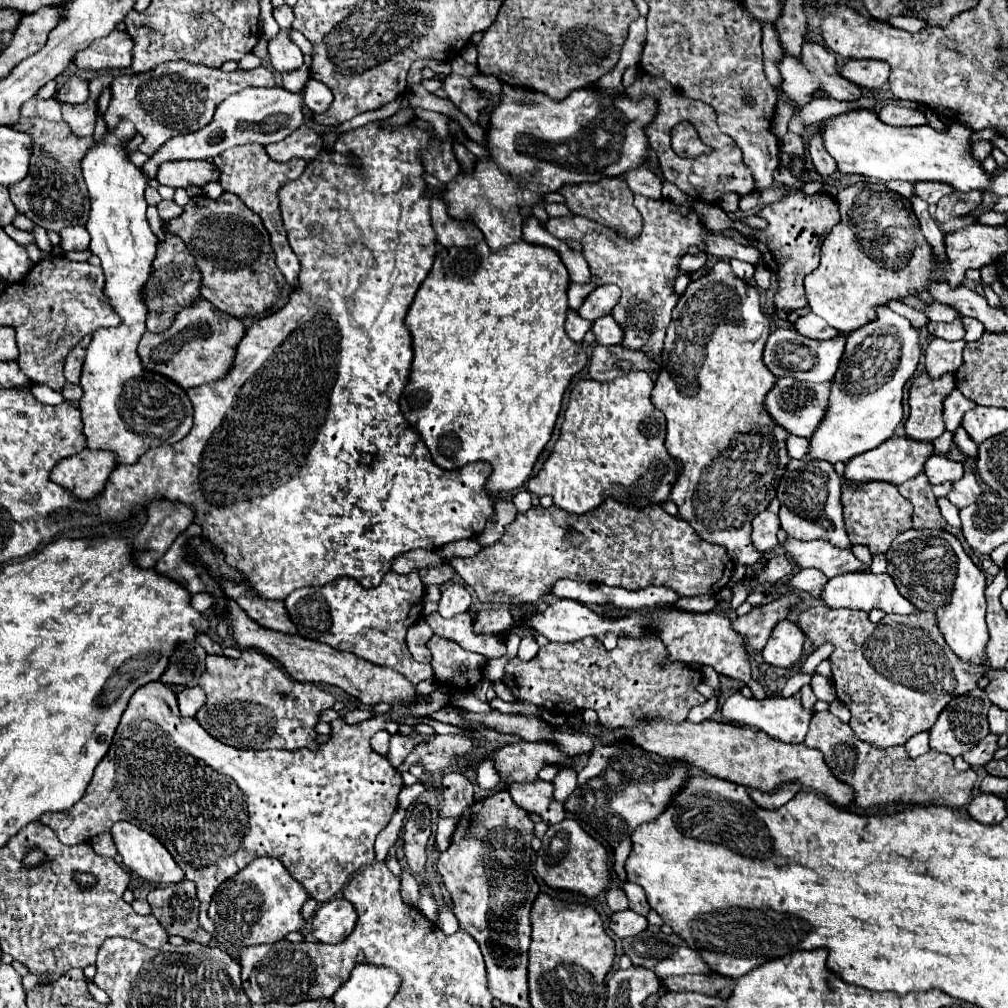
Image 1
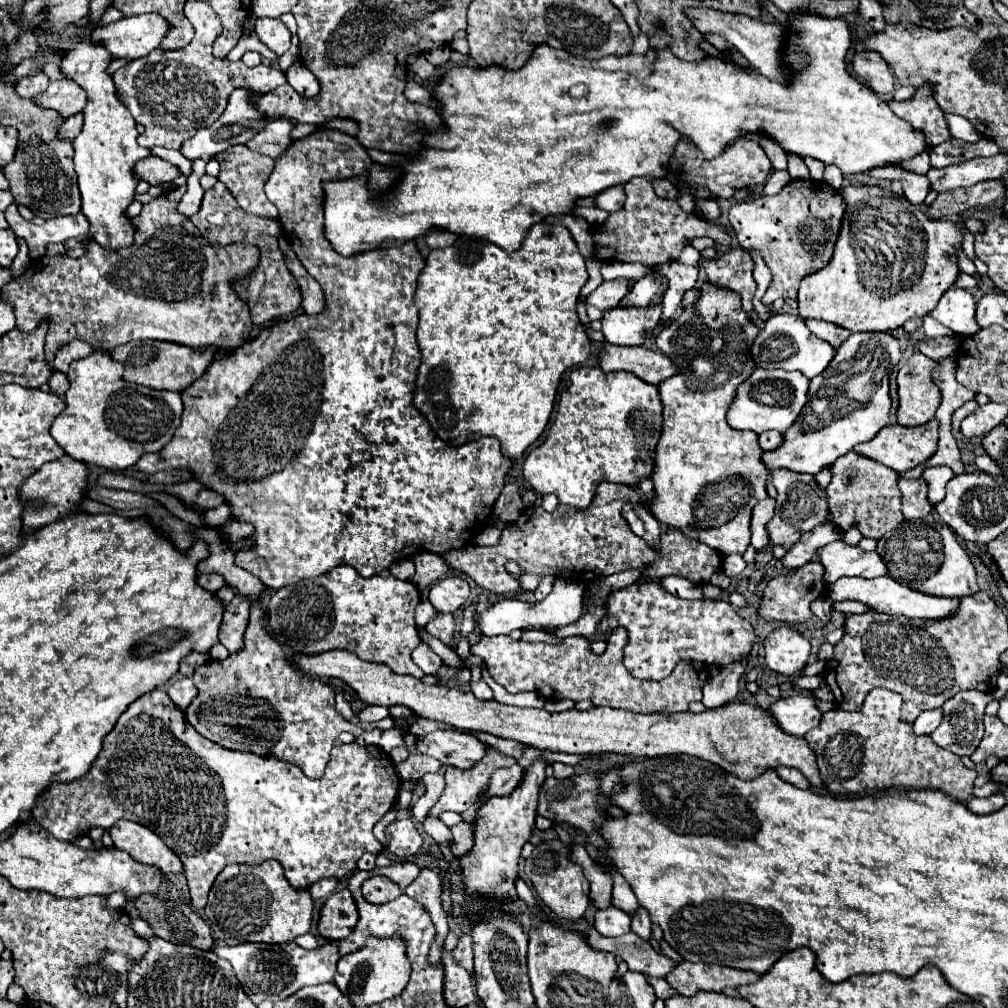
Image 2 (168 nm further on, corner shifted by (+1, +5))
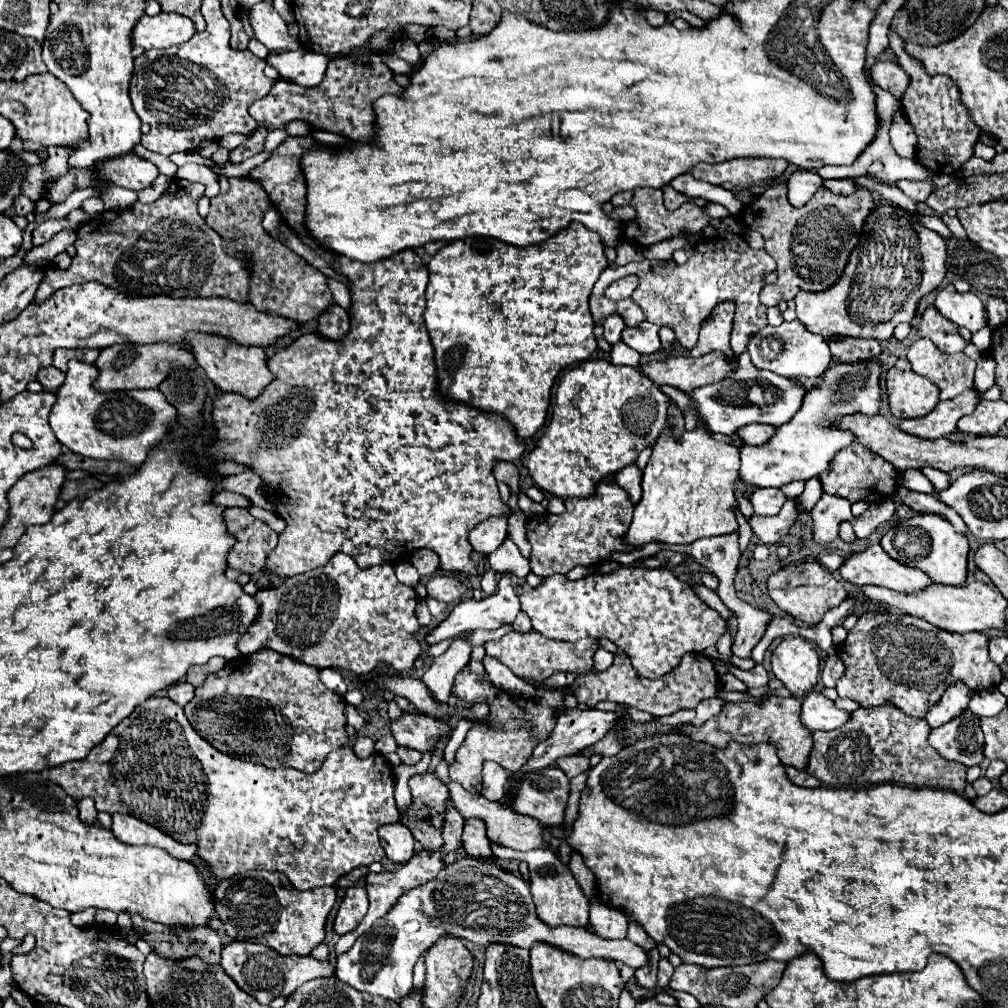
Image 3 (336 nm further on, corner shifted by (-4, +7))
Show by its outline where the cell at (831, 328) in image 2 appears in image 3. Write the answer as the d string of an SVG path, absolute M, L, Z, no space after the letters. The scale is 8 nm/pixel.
M838 338L828 342L832 356L840 362L868 362L880 356L880 344L876 340L854 340L854 338Z

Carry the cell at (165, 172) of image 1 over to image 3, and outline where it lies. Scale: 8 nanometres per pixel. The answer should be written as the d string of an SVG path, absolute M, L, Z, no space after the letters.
M126 154L112 160L102 160L94 164L94 168L76 168L74 186L82 190L102 184L114 184L138 192L142 188L148 188L158 174L160 172L152 162L136 154Z

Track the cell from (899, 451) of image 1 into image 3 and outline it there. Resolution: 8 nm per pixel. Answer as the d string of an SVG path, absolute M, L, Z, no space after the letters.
M968 388L966 392L962 392L956 398L938 402L938 406L928 416L902 420L902 430L912 432L914 436L928 438L928 440L948 436L948 434L952 434L956 430L956 422L962 416L974 412L980 398L982 396L974 388Z

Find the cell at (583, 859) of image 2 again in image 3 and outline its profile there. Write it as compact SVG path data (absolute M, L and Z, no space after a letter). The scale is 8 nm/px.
M450 780L446 786L448 786L452 802L454 802L456 810L462 814L462 818L480 818L486 824L486 834L488 834L490 842L506 846L506 848L512 848L512 850L522 850L522 852L534 850L534 848L540 848L540 846L548 848L548 844L540 842L542 826L534 818L518 816L516 812L510 812L510 808L504 806L504 804L500 804L500 802L490 802L484 796L474 796L474 794L466 792L458 782Z

